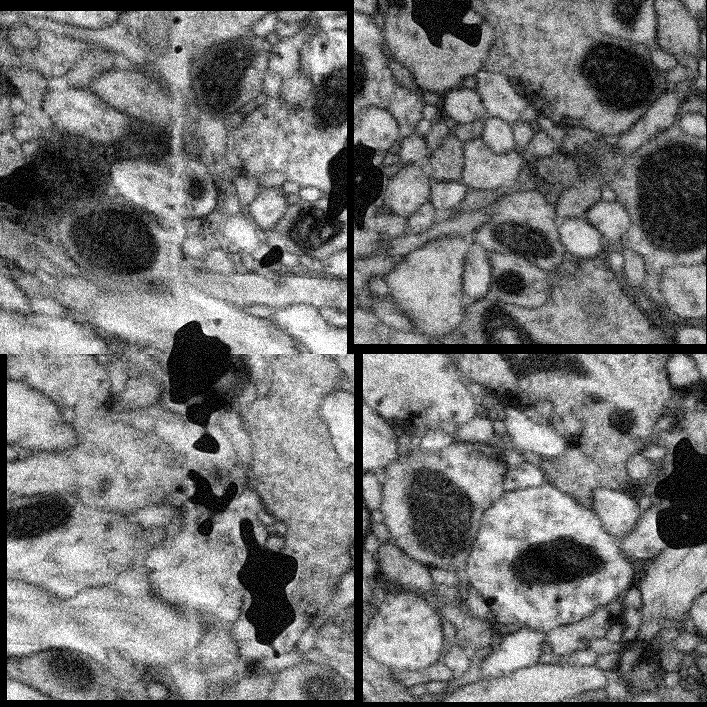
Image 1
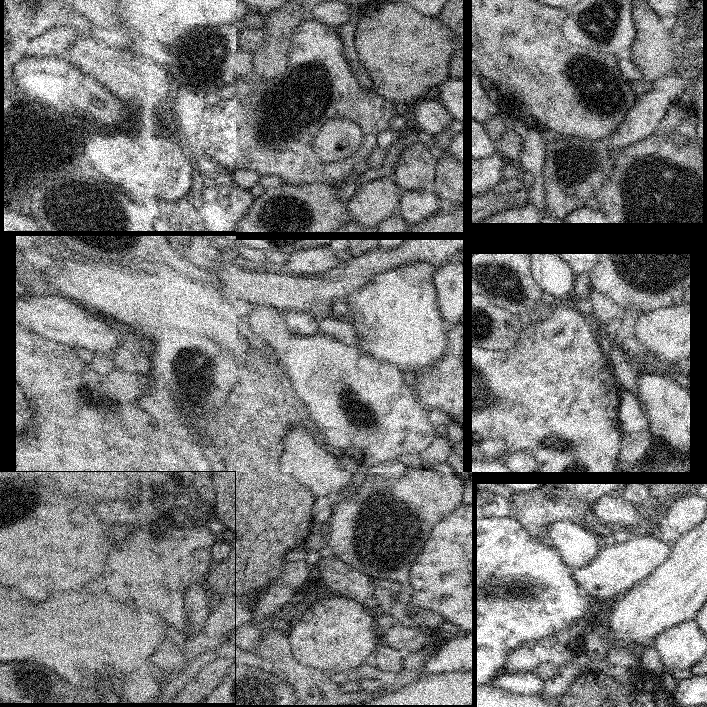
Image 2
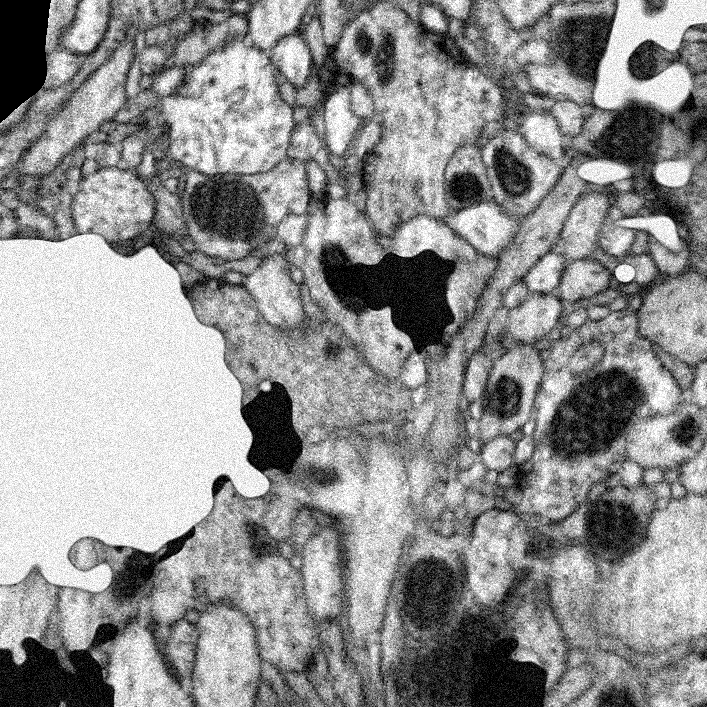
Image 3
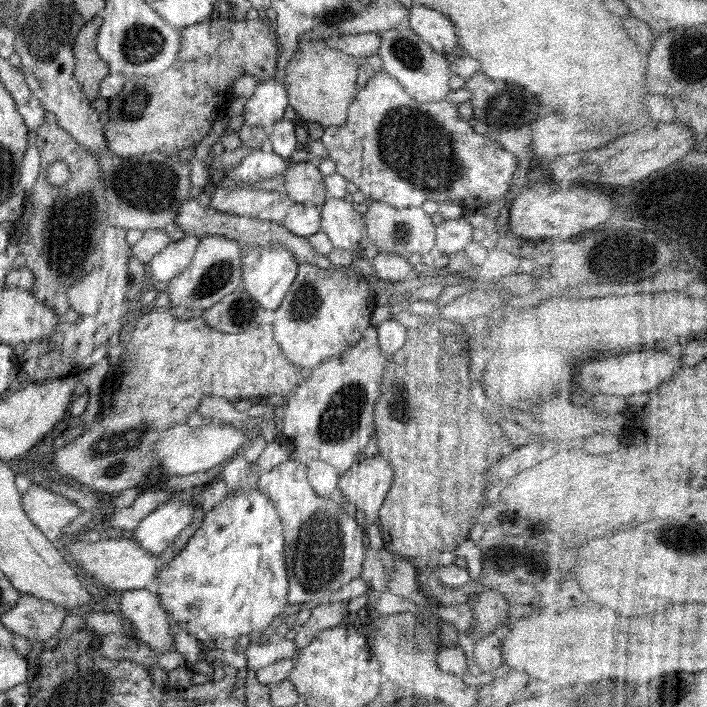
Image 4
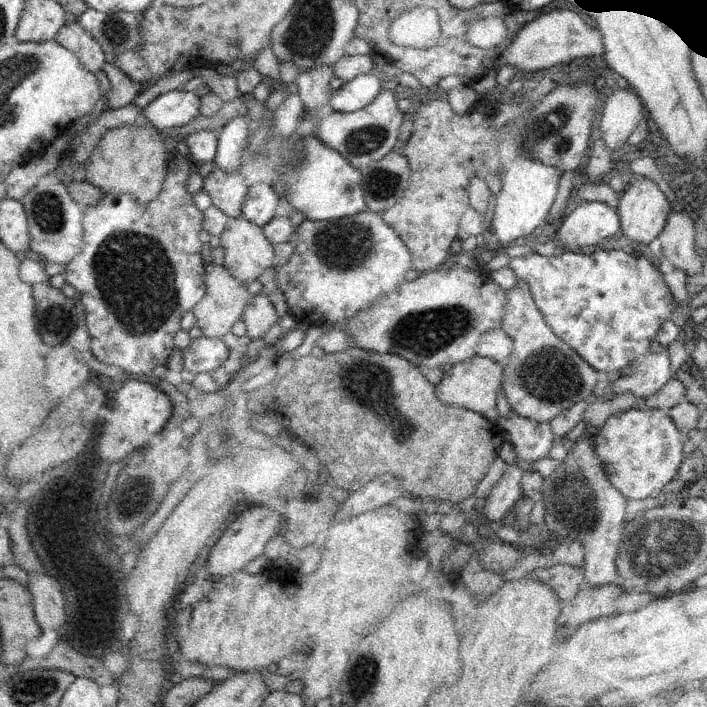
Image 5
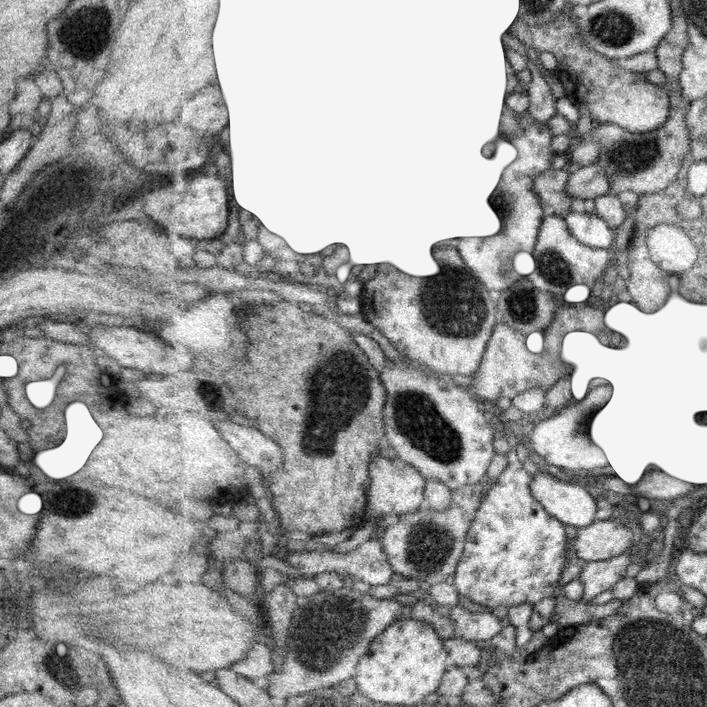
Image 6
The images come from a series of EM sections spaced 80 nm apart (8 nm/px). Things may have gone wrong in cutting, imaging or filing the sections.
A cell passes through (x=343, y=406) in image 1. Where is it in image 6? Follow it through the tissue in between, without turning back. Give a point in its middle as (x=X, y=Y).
(x=394, y=487)

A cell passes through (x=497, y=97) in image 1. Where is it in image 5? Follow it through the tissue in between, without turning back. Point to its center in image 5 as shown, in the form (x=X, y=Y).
(x=172, y=108)

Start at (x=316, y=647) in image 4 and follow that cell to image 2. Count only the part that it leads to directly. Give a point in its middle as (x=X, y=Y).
(x=336, y=635)

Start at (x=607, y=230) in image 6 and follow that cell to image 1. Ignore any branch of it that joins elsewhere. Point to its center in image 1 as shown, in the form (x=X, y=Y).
(x=582, y=239)

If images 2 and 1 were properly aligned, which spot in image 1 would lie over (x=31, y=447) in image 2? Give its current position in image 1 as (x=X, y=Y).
(x=61, y=458)

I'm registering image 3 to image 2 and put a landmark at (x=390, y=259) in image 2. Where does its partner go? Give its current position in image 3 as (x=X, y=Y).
(x=492, y=293)

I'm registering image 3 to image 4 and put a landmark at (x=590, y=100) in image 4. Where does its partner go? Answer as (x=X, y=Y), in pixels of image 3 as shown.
(x=603, y=600)

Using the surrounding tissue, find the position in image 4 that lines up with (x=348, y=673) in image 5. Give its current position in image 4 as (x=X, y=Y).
(x=680, y=523)

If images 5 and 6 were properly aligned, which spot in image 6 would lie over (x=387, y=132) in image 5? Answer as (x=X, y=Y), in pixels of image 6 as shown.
(x=567, y=278)

